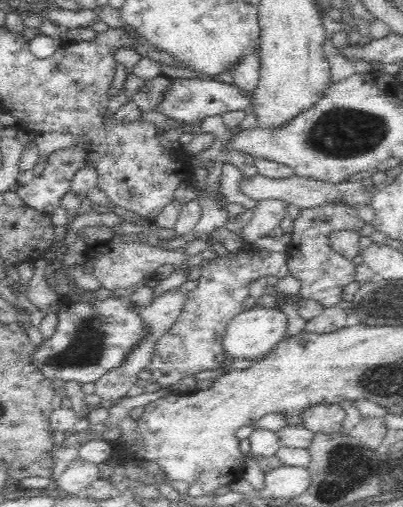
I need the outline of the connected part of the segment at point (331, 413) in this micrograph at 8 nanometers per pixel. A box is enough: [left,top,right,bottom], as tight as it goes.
[300,403,345,434]

